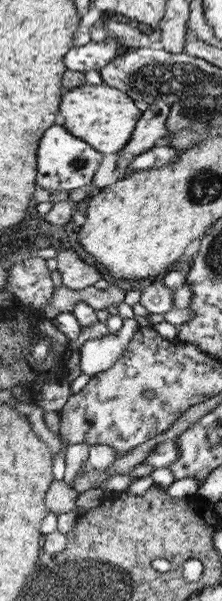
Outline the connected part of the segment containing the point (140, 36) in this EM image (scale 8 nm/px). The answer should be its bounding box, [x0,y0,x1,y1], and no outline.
[91,18,161,49]

